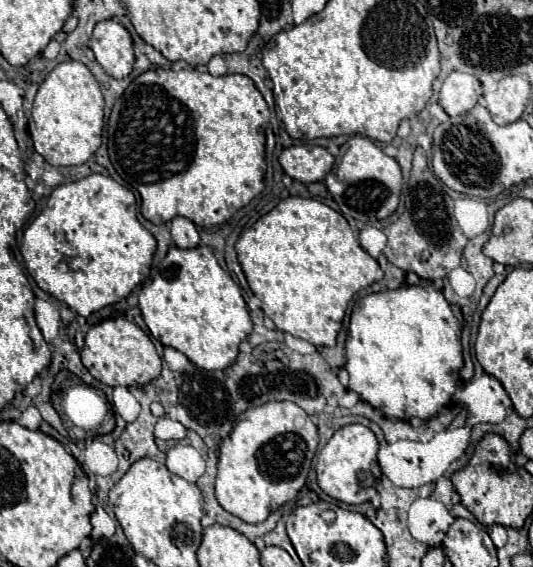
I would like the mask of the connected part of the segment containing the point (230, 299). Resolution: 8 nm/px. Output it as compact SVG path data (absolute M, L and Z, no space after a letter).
M171 246L159 272L139 292L139 308L153 338L163 346L183 352L205 370L223 370L235 362L239 344L249 336L253 324L241 288L223 270L209 246L181 250Z

